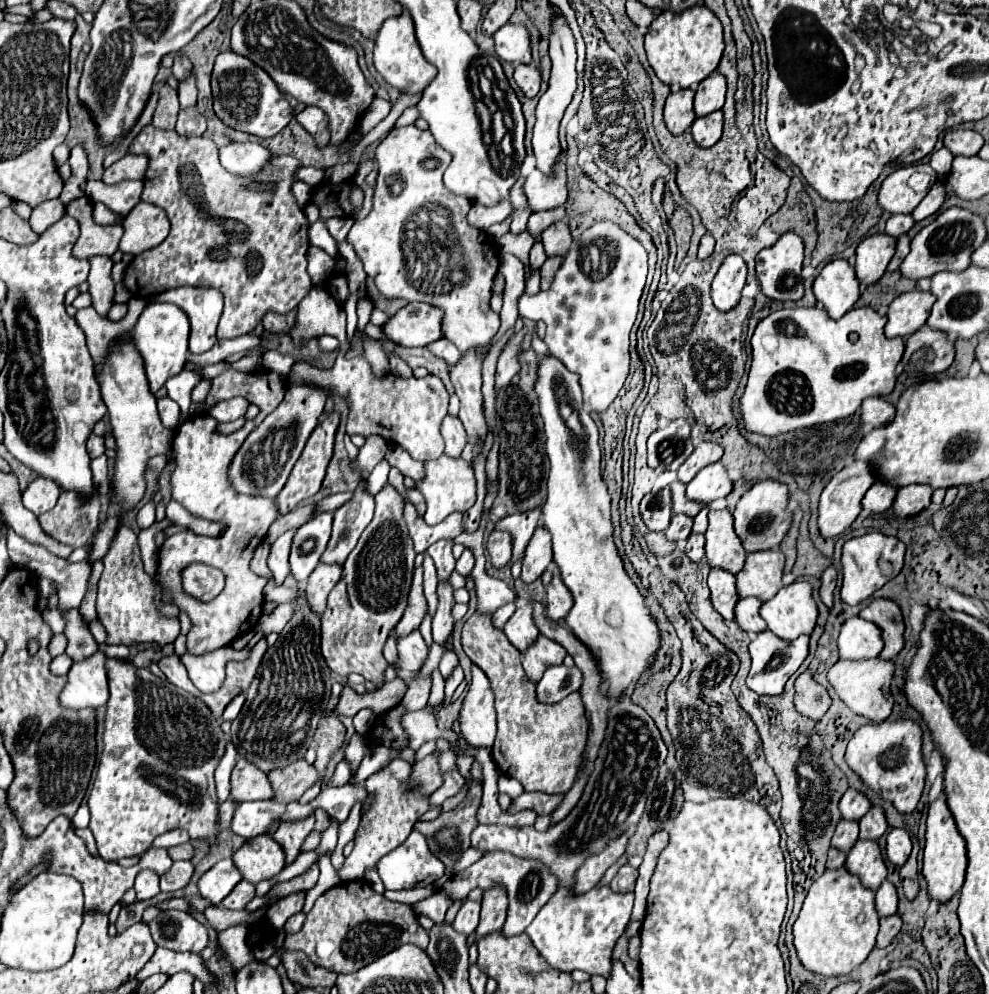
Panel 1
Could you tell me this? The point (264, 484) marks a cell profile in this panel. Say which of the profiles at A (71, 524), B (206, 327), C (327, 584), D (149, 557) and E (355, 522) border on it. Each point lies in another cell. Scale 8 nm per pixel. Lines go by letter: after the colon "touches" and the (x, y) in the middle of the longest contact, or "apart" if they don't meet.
A: apart
B: apart
C: apart
D: apart
E: apart

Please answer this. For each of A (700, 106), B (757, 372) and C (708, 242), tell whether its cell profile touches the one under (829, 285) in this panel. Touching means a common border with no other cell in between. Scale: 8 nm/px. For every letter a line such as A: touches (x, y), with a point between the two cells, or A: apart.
A: apart
B: touches (829, 315)
C: apart

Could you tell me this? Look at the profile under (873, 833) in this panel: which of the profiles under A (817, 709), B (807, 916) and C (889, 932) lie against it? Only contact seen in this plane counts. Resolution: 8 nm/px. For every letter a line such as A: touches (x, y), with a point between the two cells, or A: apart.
A: apart
B: apart
C: apart

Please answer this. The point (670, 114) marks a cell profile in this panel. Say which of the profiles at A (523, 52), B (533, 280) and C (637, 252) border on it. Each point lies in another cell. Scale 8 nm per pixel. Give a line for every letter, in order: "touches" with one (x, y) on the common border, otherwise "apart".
A: apart
B: apart
C: apart

